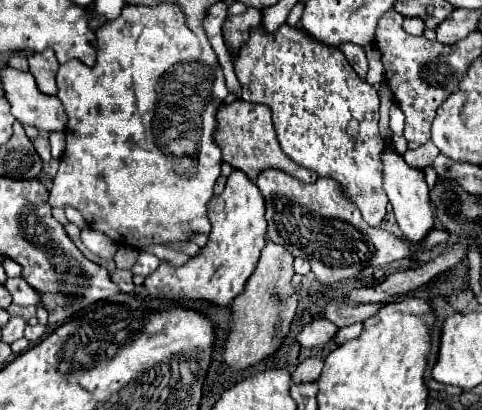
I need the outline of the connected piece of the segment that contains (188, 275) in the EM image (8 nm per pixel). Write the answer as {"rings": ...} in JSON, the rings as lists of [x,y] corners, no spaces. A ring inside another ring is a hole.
{"rings":[[[239,170],[227,178],[227,186],[219,196],[209,202],[209,220],[213,230],[209,234],[207,246],[181,268],[161,264],[153,274],[145,278],[145,288],[151,298],[165,300],[201,300],[215,306],[227,306],[245,288],[247,278],[253,274],[259,254],[265,246],[265,202],[259,188]]]}

